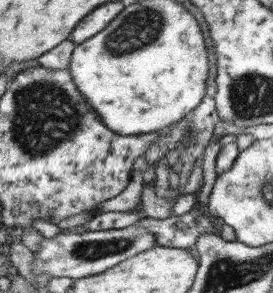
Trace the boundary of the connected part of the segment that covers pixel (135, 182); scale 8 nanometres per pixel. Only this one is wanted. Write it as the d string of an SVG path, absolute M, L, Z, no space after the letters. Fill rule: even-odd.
M133 170L131 181L127 188L119 193L117 197L101 203L98 208L93 209L90 213L92 216L96 216L107 212L135 212L142 201L146 179L147 175Z

